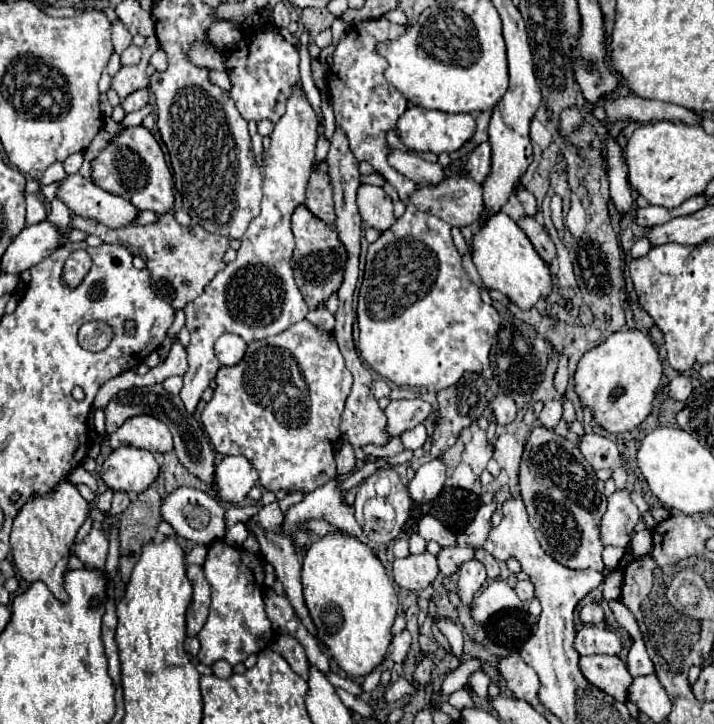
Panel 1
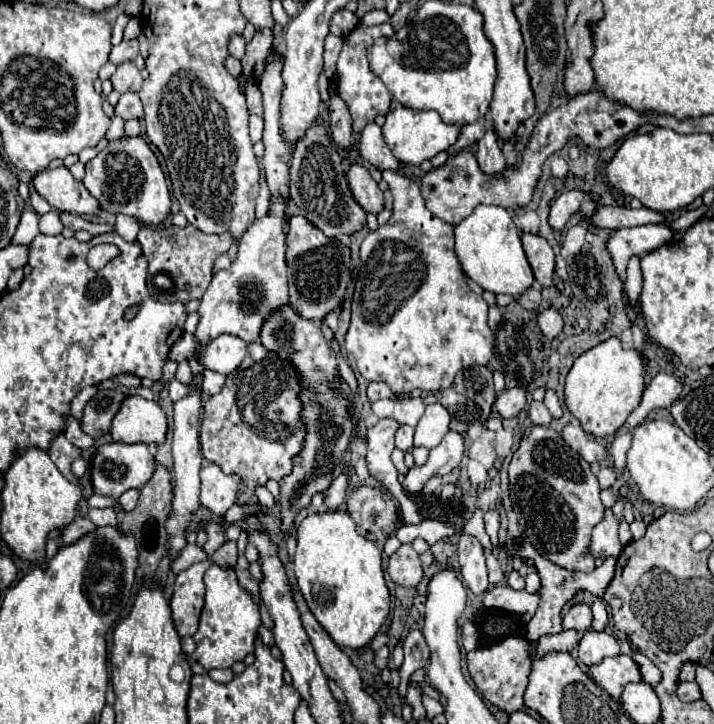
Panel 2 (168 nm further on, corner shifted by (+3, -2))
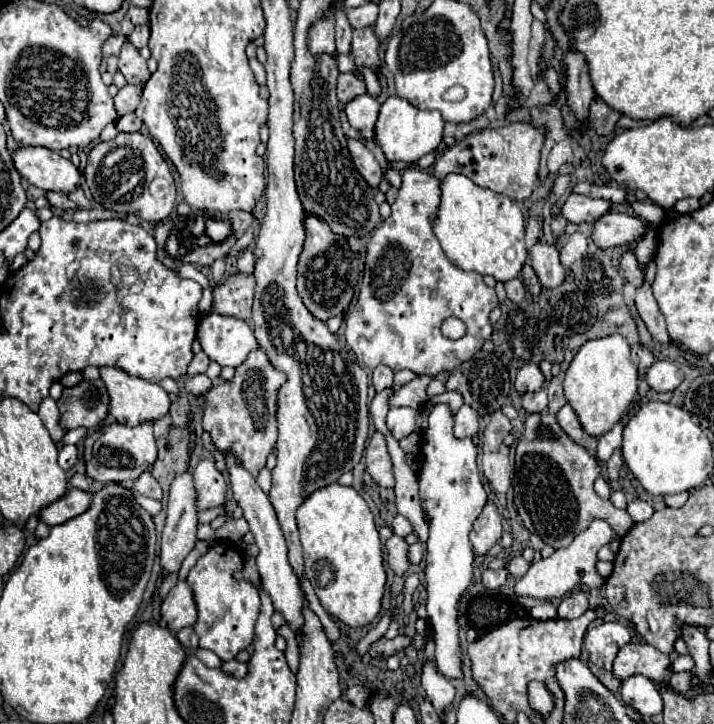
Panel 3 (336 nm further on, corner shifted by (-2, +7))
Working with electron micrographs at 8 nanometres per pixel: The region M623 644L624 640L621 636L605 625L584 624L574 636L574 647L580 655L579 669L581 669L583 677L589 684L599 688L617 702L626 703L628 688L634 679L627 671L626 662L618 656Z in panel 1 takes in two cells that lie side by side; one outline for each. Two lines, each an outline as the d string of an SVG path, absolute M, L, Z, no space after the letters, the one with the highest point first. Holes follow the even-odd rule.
M584 624L576 631L574 647L580 656L619 655L624 640L605 625Z
M618 655L580 656L579 669L587 682L595 688L599 688L617 702L628 701L628 688L634 679L627 671L626 662Z

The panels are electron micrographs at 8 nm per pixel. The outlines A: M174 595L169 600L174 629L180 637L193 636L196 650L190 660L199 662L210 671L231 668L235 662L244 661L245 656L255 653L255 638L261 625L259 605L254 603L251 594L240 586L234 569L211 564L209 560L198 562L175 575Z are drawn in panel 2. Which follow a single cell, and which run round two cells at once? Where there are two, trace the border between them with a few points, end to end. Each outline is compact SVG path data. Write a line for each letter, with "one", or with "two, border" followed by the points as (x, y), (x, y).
A: two, border (211, 564), (202, 577), (203, 605), (193, 635)

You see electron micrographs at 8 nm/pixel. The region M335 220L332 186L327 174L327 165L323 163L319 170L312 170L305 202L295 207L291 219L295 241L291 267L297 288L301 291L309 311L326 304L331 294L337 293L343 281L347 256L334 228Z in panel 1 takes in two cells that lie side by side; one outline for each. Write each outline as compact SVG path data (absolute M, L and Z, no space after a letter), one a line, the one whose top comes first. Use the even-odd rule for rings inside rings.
M326 163L321 164L319 170L312 170L312 176L306 190L304 206L317 218L324 220L329 225L334 225L336 220L333 191L330 178L327 174Z
M304 204L295 207L291 227L295 241L295 249L291 257L294 279L309 311L314 310L317 306L326 304L331 294L339 290L345 271L346 251L339 241L334 225L317 218Z

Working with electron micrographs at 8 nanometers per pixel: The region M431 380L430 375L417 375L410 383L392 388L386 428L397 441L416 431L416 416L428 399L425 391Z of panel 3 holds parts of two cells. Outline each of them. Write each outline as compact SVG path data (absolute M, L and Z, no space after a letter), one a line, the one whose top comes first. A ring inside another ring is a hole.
M417 375L410 383L400 387L395 386L389 396L388 405L390 408L409 407L421 410L428 399L425 391L431 380L430 375Z
M390 408L386 417L386 428L397 441L401 441L403 437L416 431L416 416L418 416L416 409Z

